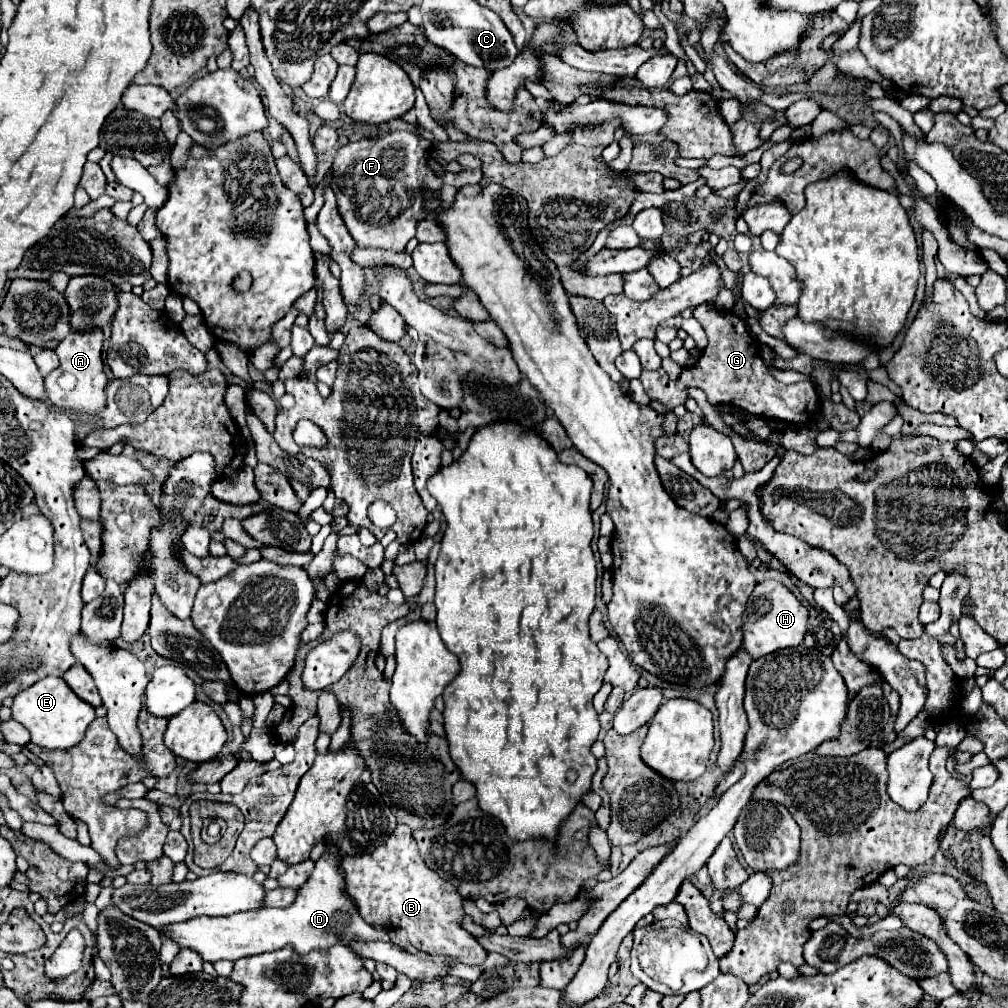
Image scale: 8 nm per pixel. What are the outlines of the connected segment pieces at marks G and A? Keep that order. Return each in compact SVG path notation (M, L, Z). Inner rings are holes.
M707 304L695 308L695 318L705 328L709 344L703 350L697 366L685 368L677 380L671 380L663 368L649 372L643 370L639 380L651 400L659 400L669 408L685 404L691 396L687 394L689 388L699 388L707 394L709 404L731 404L741 408L759 418L781 420L787 424L807 424L815 422L819 412L815 412L820 397L811 380L803 380L796 384L781 384L777 382L771 372L765 368L763 360L759 358L757 346L751 340L745 322L727 310L715 310Z
M95 328L93 332L71 332L65 340L61 340L61 344L55 348L59 356L59 366L45 378L45 392L51 404L79 414L97 414L105 406L107 376L103 372L101 348L103 348L101 328Z

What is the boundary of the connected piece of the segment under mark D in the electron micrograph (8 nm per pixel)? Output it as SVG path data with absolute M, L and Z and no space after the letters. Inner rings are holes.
M325 852L317 862L309 882L297 894L297 900L289 908L261 908L259 912L239 912L233 916L211 918L199 916L195 920L169 924L161 932L171 938L179 948L189 948L197 952L203 962L217 960L239 960L245 956L255 956L263 952L279 950L287 944L303 956L315 948L329 948L333 944L345 944L349 938L357 936L359 940L389 940L385 932L373 930L359 914L357 906L343 894L345 878L337 870L339 856L337 852Z

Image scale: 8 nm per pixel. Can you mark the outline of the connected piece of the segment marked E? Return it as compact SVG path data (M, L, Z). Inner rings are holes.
M47 676L35 682L31 688L17 694L11 712L13 712L13 720L21 722L29 730L31 734L29 742L49 750L73 748L83 740L87 726L95 720L93 706L89 706L83 700L77 700L77 694L67 686L63 678L57 676ZM65 744L73 744L73 746L65 746Z

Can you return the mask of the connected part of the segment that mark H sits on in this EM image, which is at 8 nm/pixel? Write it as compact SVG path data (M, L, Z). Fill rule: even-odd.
M777 580L759 582L753 594L749 596L743 614L743 636L745 636L743 648L751 654L751 658L761 658L781 648L795 648L803 642L803 636L807 632L807 618L809 618L807 608L781 582Z

